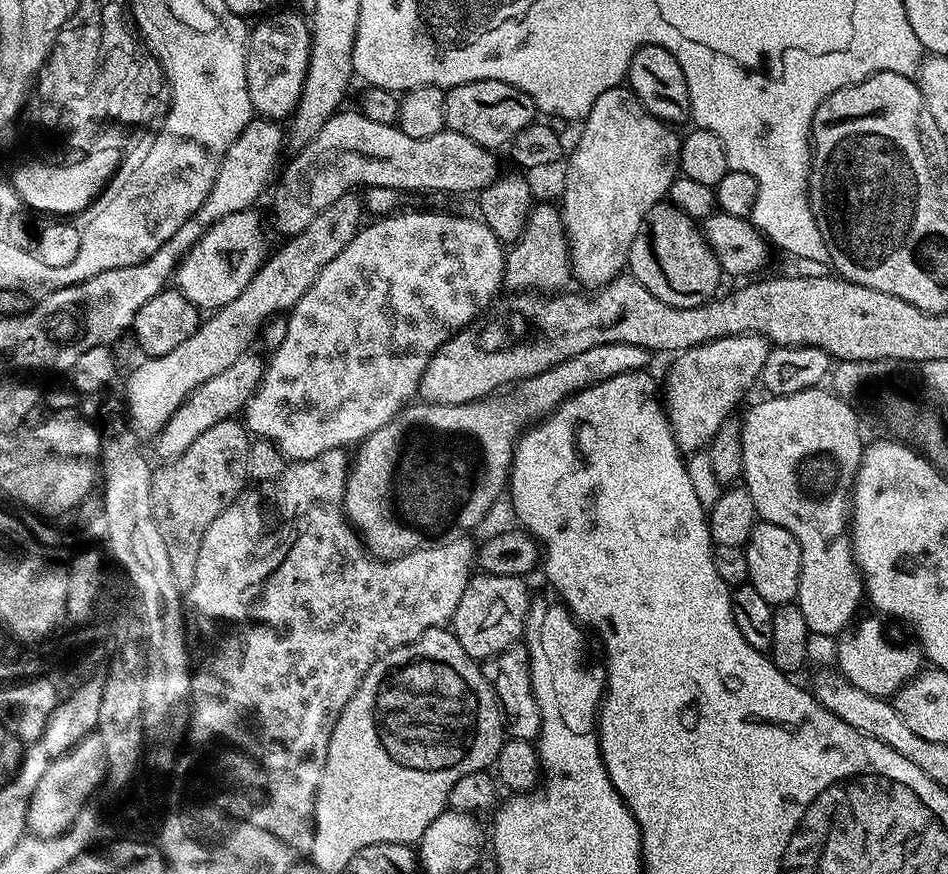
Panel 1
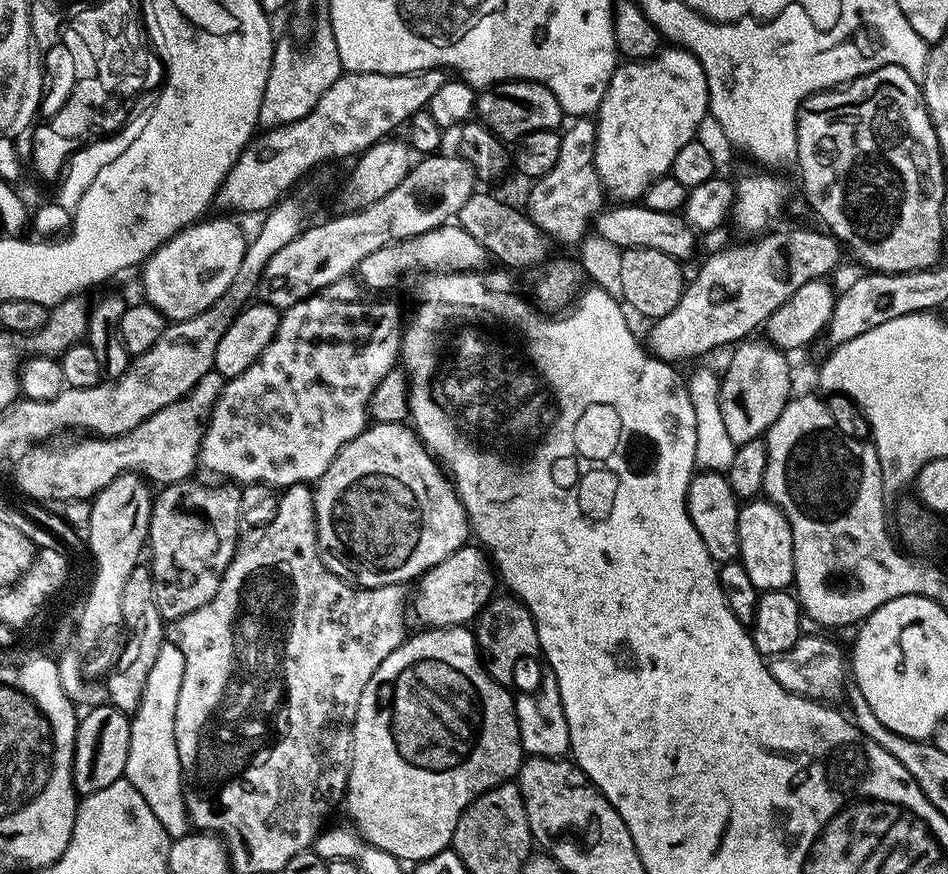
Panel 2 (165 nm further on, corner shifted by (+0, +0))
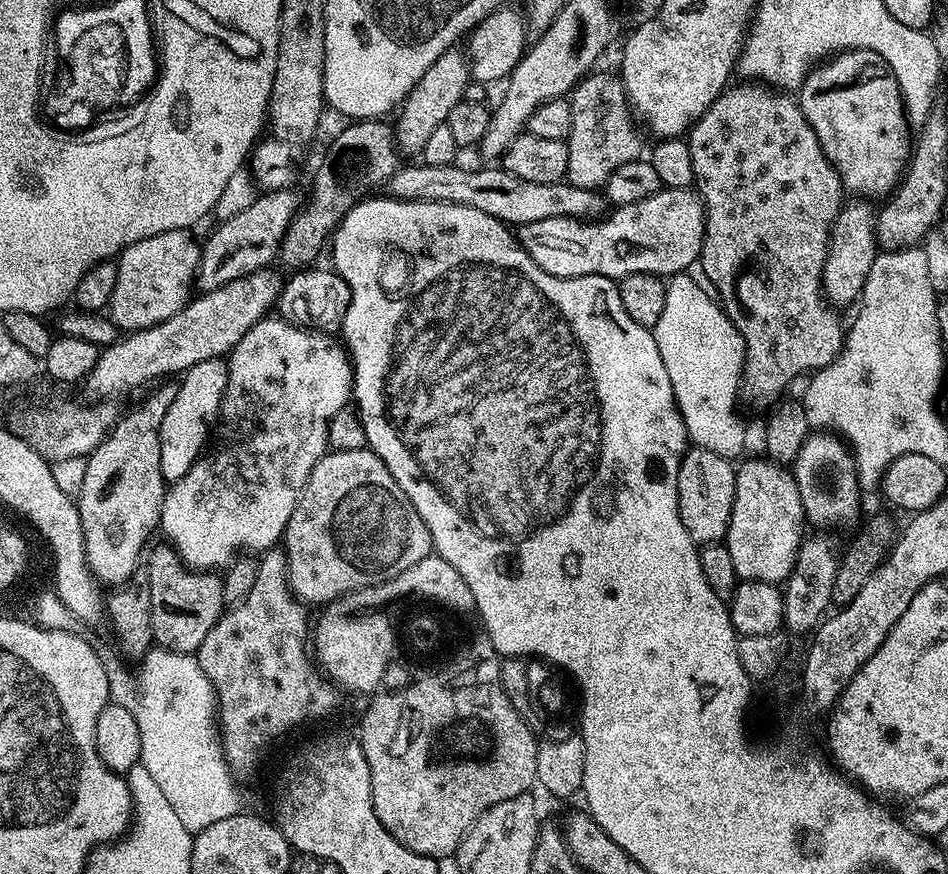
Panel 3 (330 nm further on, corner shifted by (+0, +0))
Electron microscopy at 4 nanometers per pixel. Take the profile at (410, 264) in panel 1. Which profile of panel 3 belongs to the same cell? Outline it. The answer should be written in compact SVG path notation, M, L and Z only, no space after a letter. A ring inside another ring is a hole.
M279 318L259 320L254 327L246 330L246 334L242 334L240 341L228 353L226 363L228 365L226 390L222 398L219 417L214 425L215 439L218 438L220 441L216 445L213 443L200 459L194 462L194 466L190 466L190 470L182 478L171 483L164 493L160 511L158 528L161 533L164 531L163 539L176 549L181 560L192 570L224 570L231 565L237 554L263 554L275 549L281 543L286 526L290 522L290 514L294 514L294 506L310 478L310 470L314 470L316 463L324 457L325 452L329 451L330 420L334 418L334 414L338 414L338 410L349 407L352 400L352 361L345 345L335 335L309 330L304 326L290 324L286 320Z

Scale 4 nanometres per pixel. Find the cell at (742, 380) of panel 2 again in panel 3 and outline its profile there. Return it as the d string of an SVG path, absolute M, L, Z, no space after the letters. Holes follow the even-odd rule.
M760 82L739 83L733 83L725 88L724 93L688 129L686 139L690 146L690 158L694 161L694 188L704 201L704 245L700 251L698 268L704 271L703 279L710 285L711 291L718 297L720 307L724 309L724 313L729 316L732 325L740 331L744 339L743 391L746 396L748 392L752 400L768 400L771 396L778 395L795 376L803 377L805 374L815 372L817 368L824 367L844 346L846 328L843 323L840 325L841 313L824 299L822 270L828 253L828 237L832 222L845 203L846 193L844 185L840 183L840 176L818 142L818 134L810 130L810 122L806 122L799 103L793 97L791 100L788 97L791 95L787 91L773 90Z

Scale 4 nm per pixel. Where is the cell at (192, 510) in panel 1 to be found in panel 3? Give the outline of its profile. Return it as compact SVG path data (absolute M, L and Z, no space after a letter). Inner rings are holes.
M167 542L154 548L146 556L152 639L168 651L199 653L206 634L226 611L223 579L212 570L190 570Z

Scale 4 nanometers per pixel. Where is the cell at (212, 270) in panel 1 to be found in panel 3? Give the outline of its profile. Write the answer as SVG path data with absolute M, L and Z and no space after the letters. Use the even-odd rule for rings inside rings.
M179 228L163 232L157 236L151 236L145 240L134 242L129 248L124 249L116 260L118 270L118 282L112 291L112 297L106 309L107 315L116 324L116 327L125 333L137 332L143 328L149 328L155 324L166 322L178 310L182 310L190 299L196 278L196 267L200 264L201 245L192 241L191 231Z

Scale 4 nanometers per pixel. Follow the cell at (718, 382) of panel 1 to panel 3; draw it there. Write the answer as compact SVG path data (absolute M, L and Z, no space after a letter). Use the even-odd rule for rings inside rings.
M864 198L849 199L841 207L830 229L828 253L822 270L822 286L824 299L840 310L844 310L847 304L855 305L861 299L862 293L869 287L872 267L878 255L877 209L868 204L871 203Z

